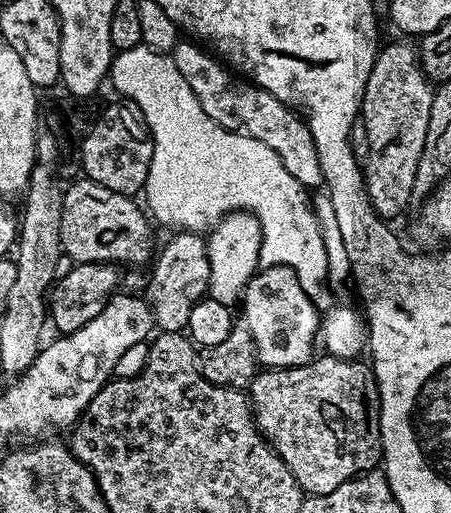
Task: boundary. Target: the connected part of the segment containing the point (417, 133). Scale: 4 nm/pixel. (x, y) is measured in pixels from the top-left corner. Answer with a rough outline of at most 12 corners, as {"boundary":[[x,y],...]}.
{"boundary":[[389,45],[360,116],[367,195],[411,205],[434,86],[416,48]]}

